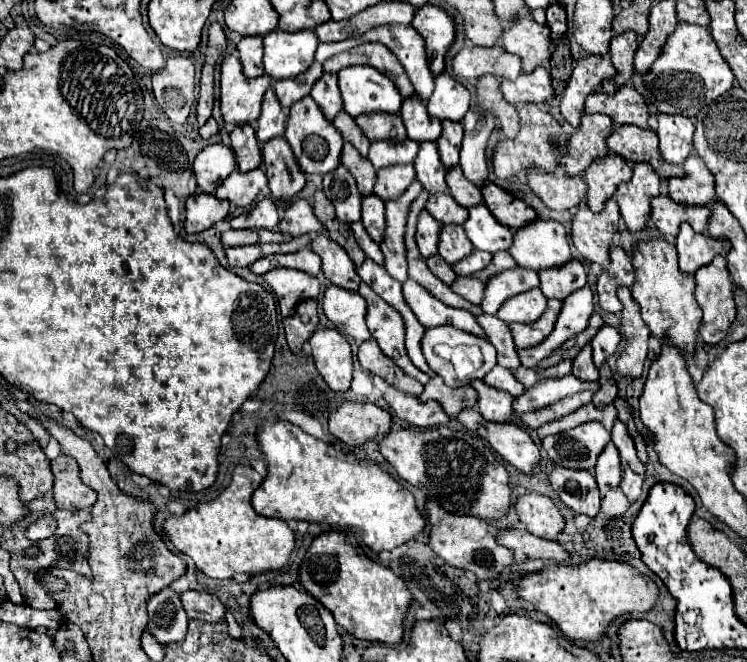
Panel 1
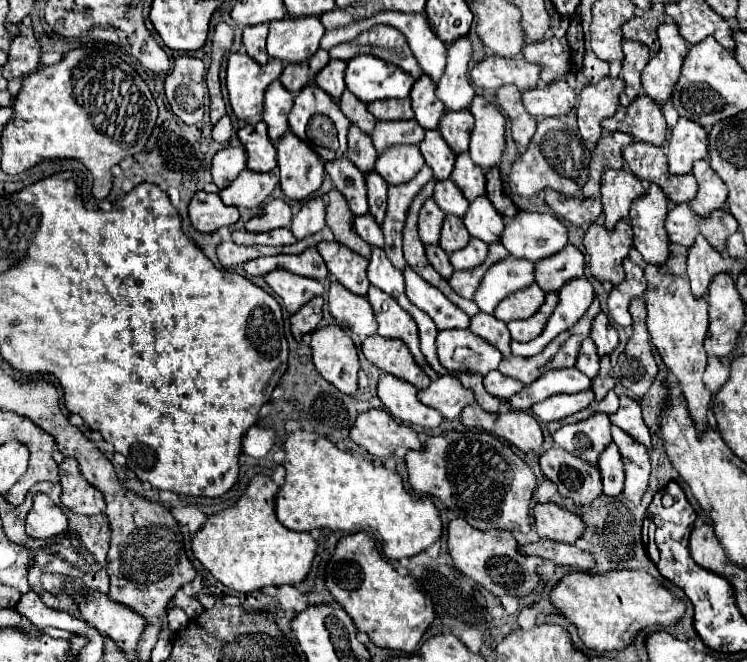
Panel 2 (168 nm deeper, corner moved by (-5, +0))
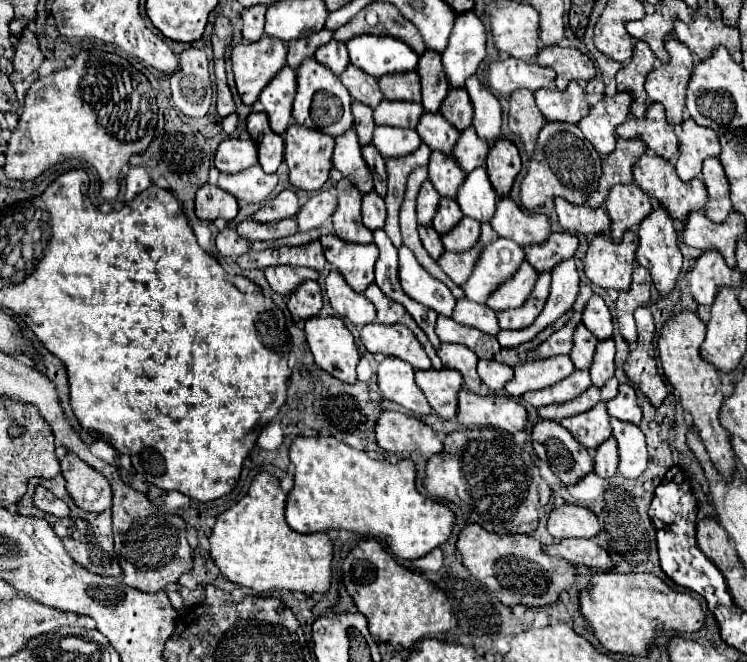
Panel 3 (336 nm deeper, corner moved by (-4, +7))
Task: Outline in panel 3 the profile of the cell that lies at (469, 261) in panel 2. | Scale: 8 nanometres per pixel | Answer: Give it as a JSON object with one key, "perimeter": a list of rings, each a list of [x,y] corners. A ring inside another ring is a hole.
{"perimeter":[[[463,218],[453,230],[441,236],[445,250],[449,252],[467,252],[475,246],[481,234],[481,224],[473,222],[471,218]]]}

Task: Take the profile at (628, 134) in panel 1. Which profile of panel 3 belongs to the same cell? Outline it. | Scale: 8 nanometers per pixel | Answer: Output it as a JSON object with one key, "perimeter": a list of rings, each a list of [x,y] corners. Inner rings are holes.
{"perimeter":[[[649,150],[643,154],[643,158],[639,158],[639,162],[635,162],[633,180],[645,194],[657,198],[667,208],[671,218],[677,218],[677,220],[683,220],[691,210],[703,210],[707,202],[707,190],[699,178],[693,178],[691,182],[683,182],[675,174],[675,168],[671,162],[667,162],[665,158],[659,158],[657,154],[651,154]]]}

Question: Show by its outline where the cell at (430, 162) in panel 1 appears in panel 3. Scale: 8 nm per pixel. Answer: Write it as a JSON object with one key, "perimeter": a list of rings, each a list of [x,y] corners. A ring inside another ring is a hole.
{"perimeter":[[[423,112],[417,126],[417,134],[421,136],[423,144],[427,144],[431,150],[439,150],[441,154],[451,154],[453,146],[459,140],[459,132],[453,130],[439,112]]]}

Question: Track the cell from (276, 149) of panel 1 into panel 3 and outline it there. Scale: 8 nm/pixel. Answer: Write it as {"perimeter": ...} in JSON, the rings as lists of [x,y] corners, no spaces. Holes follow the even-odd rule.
{"perimeter":[[[291,124],[283,138],[289,182],[301,190],[319,190],[329,178],[333,138],[299,124]]]}

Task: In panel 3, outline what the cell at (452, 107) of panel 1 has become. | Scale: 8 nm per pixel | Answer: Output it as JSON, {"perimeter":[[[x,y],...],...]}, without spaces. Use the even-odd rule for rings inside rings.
{"perimeter":[[[475,12],[457,16],[449,44],[441,54],[449,88],[465,86],[465,80],[475,74],[479,62],[487,54],[485,40],[485,26],[475,16]]]}

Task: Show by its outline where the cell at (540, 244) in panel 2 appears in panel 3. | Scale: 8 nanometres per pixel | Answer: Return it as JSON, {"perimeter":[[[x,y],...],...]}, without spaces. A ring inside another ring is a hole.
{"perimeter":[[[499,198],[495,216],[491,218],[491,226],[495,228],[495,232],[497,232],[501,238],[513,240],[513,242],[517,242],[519,246],[543,244],[543,242],[551,236],[551,232],[553,232],[553,230],[551,230],[551,222],[549,222],[549,216],[545,216],[545,214],[527,214],[527,212],[523,212],[511,198]]]}

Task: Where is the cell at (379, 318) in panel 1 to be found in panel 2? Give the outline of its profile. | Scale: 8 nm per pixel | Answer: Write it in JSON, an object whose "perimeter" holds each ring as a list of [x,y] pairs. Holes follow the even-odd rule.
{"perimeter":[[[370,285],[366,299],[370,301],[374,313],[376,313],[376,321],[378,321],[378,335],[384,335],[388,339],[402,339],[410,353],[414,355],[416,363],[428,373],[428,377],[432,381],[438,379],[438,375],[434,373],[434,369],[428,365],[428,361],[424,359],[424,355],[420,353],[420,341],[418,341],[418,329],[414,319],[384,291],[380,291],[378,287]]]}

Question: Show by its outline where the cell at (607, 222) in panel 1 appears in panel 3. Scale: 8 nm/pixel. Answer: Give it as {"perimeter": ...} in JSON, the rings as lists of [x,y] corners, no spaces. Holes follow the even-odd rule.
{"perimeter":[[[627,230],[619,244],[603,234],[595,234],[585,256],[585,276],[605,290],[627,290],[637,244],[639,238],[633,230]]]}

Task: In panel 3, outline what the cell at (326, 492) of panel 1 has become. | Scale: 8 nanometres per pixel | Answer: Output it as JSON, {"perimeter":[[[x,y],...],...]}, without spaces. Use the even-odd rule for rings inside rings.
{"perimeter":[[[299,436],[289,450],[291,464],[295,466],[295,484],[287,494],[285,518],[287,524],[301,534],[325,532],[325,530],[351,530],[363,536],[379,538],[401,560],[415,560],[431,552],[449,540],[455,516],[453,512],[431,498],[425,498],[415,488],[415,464],[411,460],[399,460],[391,464],[387,460],[375,460],[361,450],[343,444],[337,438]]]}

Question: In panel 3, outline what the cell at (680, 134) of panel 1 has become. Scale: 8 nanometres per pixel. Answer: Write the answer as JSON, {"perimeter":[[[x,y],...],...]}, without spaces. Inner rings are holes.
{"perimeter":[[[693,118],[681,124],[679,134],[679,154],[675,170],[681,180],[691,180],[701,174],[701,162],[707,156],[719,156],[719,136],[705,126],[699,126]]]}

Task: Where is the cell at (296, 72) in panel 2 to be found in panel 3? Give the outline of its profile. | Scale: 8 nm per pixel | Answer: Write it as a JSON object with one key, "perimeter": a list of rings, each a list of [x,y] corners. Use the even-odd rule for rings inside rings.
{"perimeter":[[[319,30],[317,34],[311,34],[307,38],[299,38],[295,42],[287,44],[287,66],[297,70],[301,66],[301,62],[305,58],[313,58],[315,50],[319,46],[325,46],[331,40],[331,32],[329,30]]]}

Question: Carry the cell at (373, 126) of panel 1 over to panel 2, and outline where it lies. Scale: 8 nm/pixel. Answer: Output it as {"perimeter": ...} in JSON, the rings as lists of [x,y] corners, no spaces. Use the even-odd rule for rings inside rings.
{"perimeter":[[[410,97],[406,99],[384,99],[384,101],[372,101],[368,105],[368,111],[380,121],[398,121],[398,119],[414,119]]]}

